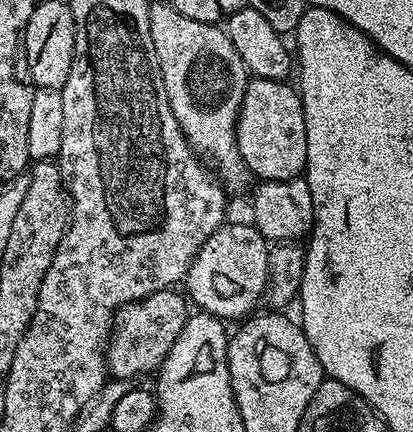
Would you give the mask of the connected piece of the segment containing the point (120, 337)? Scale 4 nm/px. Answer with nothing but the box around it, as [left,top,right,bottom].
[106,288,188,382]

